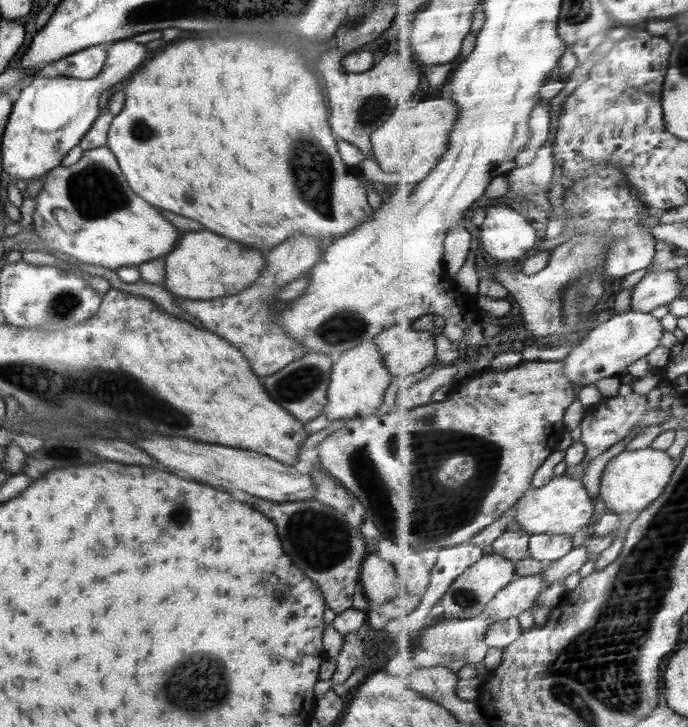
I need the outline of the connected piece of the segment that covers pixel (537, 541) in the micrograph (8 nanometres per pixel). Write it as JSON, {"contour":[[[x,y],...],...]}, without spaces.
{"contour":[[[533,534],[530,556],[546,563],[559,561],[575,549],[573,537],[569,534]]]}

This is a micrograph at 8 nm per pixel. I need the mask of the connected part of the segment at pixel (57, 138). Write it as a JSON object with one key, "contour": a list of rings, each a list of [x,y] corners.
{"contour":[[[131,38],[105,45],[106,60],[100,74],[88,80],[79,78],[42,78],[34,76],[30,85],[13,102],[1,140],[1,155],[4,172],[17,179],[30,181],[43,178],[53,168],[60,166],[62,159],[78,146],[84,134],[99,117],[100,94],[110,86],[126,79],[130,72],[146,60],[147,49]]]}

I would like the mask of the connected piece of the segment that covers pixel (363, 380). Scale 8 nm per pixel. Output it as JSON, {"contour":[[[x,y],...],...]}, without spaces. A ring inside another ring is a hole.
{"contour":[[[374,339],[342,352],[337,360],[333,361],[327,390],[327,404],[323,414],[331,422],[382,411],[383,399],[392,377],[376,350]]]}

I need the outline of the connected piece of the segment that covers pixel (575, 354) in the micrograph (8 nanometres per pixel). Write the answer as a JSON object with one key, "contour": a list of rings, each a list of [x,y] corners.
{"contour":[[[632,309],[614,315],[610,320],[592,330],[573,348],[564,360],[566,362],[565,375],[572,384],[583,387],[596,385],[600,380],[617,376],[641,358],[646,358],[650,352],[654,352],[658,346],[662,345],[664,334],[666,331],[662,326],[661,316],[655,312]]]}

